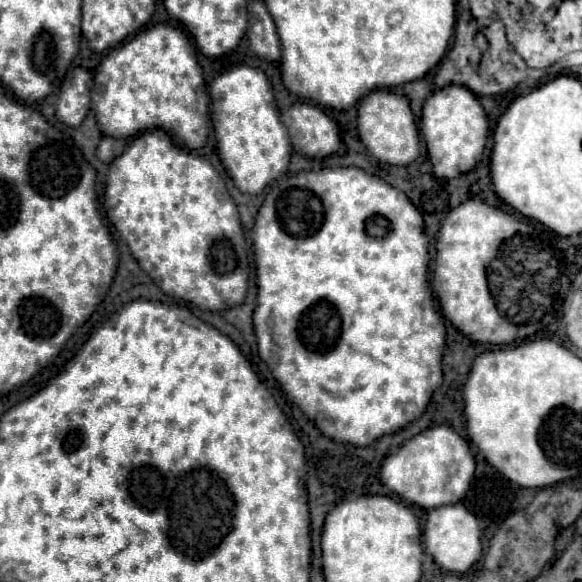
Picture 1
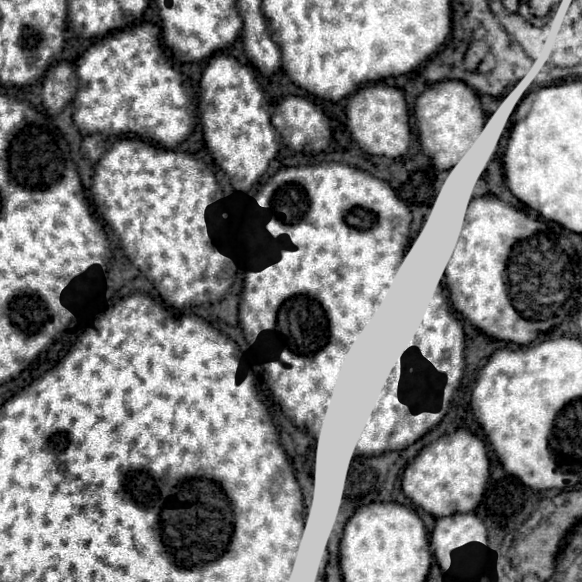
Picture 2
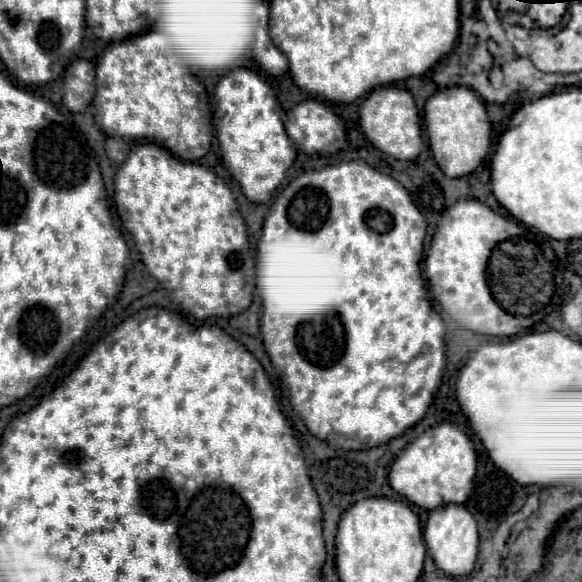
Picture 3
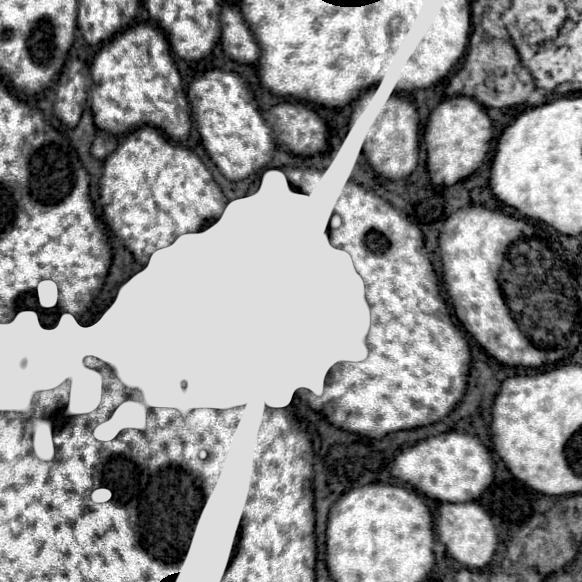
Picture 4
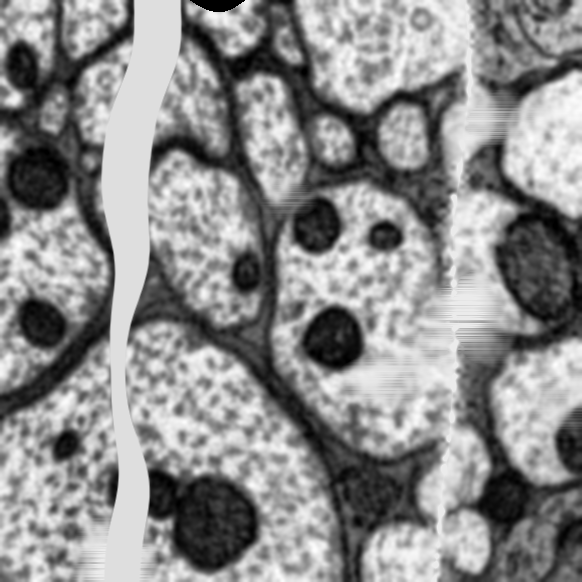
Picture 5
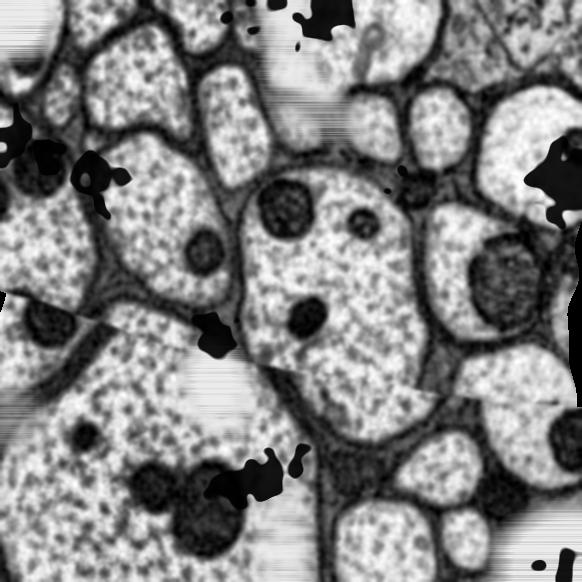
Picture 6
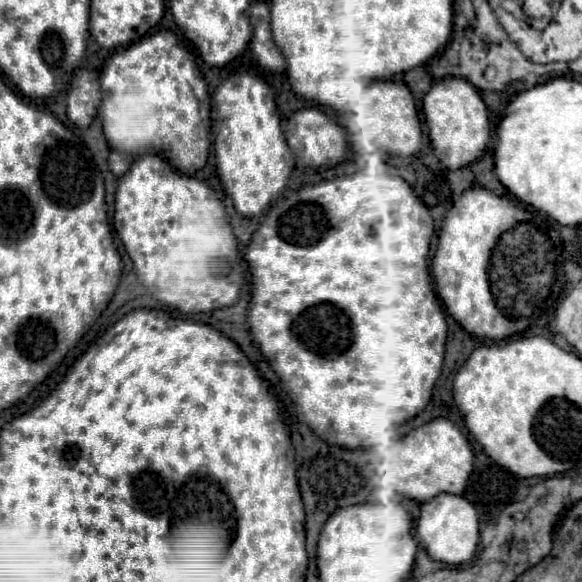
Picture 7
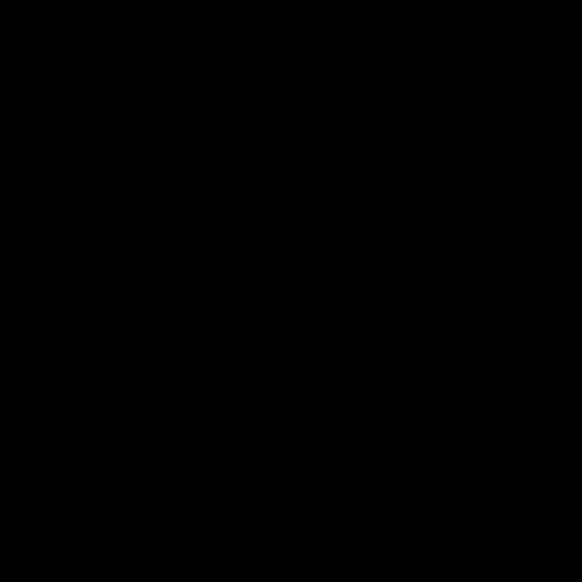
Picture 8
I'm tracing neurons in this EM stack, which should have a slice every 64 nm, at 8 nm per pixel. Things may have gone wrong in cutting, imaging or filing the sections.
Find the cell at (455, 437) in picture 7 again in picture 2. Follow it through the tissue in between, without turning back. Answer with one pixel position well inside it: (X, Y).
(451, 474)

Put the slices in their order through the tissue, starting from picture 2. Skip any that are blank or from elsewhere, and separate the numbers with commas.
2, 3, 7, 5, 1, 4, 6

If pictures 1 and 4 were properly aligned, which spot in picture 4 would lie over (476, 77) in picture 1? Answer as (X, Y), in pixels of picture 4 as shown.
(486, 91)

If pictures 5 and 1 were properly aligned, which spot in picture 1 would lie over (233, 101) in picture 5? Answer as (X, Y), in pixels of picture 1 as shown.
(212, 96)

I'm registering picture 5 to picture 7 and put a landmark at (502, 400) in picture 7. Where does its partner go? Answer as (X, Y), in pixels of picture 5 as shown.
(538, 404)

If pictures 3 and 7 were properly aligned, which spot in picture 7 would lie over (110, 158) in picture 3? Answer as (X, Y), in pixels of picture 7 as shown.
(113, 174)

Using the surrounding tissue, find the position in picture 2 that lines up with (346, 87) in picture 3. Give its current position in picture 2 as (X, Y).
(334, 87)

